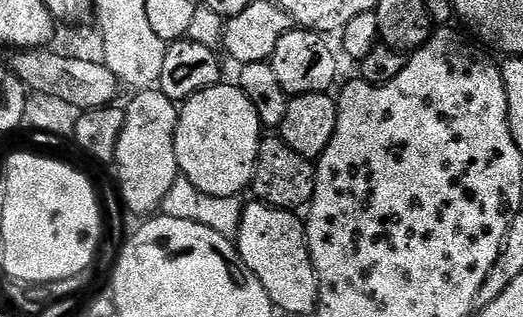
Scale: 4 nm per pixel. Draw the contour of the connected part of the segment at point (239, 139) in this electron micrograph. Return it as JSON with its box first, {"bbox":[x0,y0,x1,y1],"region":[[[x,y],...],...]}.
{"bbox":[175,83,261,197],"region":[[[220,83],[205,91],[197,91],[192,97],[182,102],[179,122],[175,128],[175,150],[177,163],[182,176],[207,196],[239,197],[242,189],[246,190],[253,179],[255,160],[259,154],[261,126],[253,103],[239,90],[238,84]]]}

